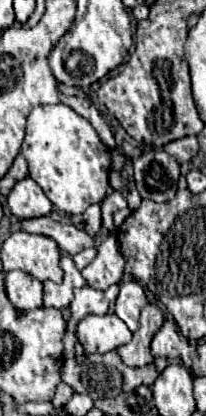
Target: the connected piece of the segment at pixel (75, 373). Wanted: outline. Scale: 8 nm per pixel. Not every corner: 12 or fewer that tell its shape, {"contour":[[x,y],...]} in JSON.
{"contour":[[113,350],[65,360],[61,380],[93,400],[157,378],[155,364],[129,368]]}

